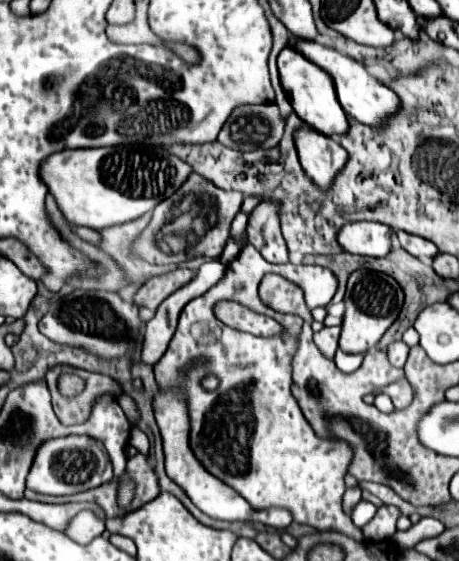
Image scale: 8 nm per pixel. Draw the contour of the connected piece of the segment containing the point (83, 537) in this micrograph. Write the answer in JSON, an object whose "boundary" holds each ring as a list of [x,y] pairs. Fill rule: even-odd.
{"boundary":[[[84,510],[78,512],[66,526],[66,534],[78,542],[78,544],[86,544],[90,540],[94,540],[96,536],[100,536],[104,532],[104,520],[96,518],[92,512]]]}

